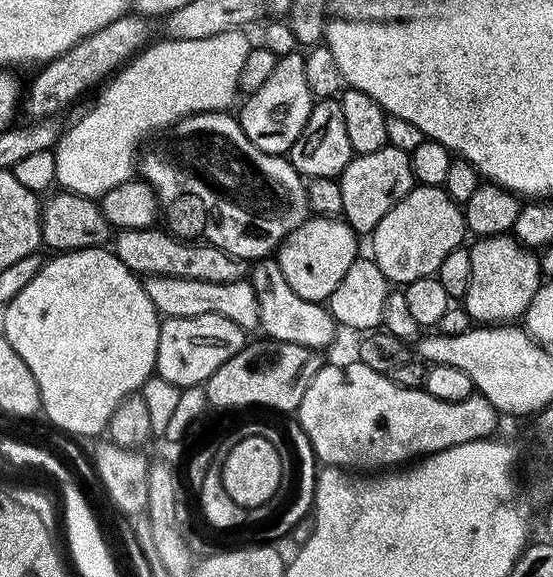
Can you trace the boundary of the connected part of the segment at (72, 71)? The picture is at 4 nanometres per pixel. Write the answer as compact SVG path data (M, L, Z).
M121 16L100 26L96 34L88 34L80 42L76 42L76 46L64 50L64 54L60 54L55 60L41 65L35 71L38 73L35 74L34 81L25 85L24 99L20 104L21 111L26 111L30 120L45 120L58 114L54 112L72 103L81 92L101 85L151 43L150 24L151 21L145 16Z

